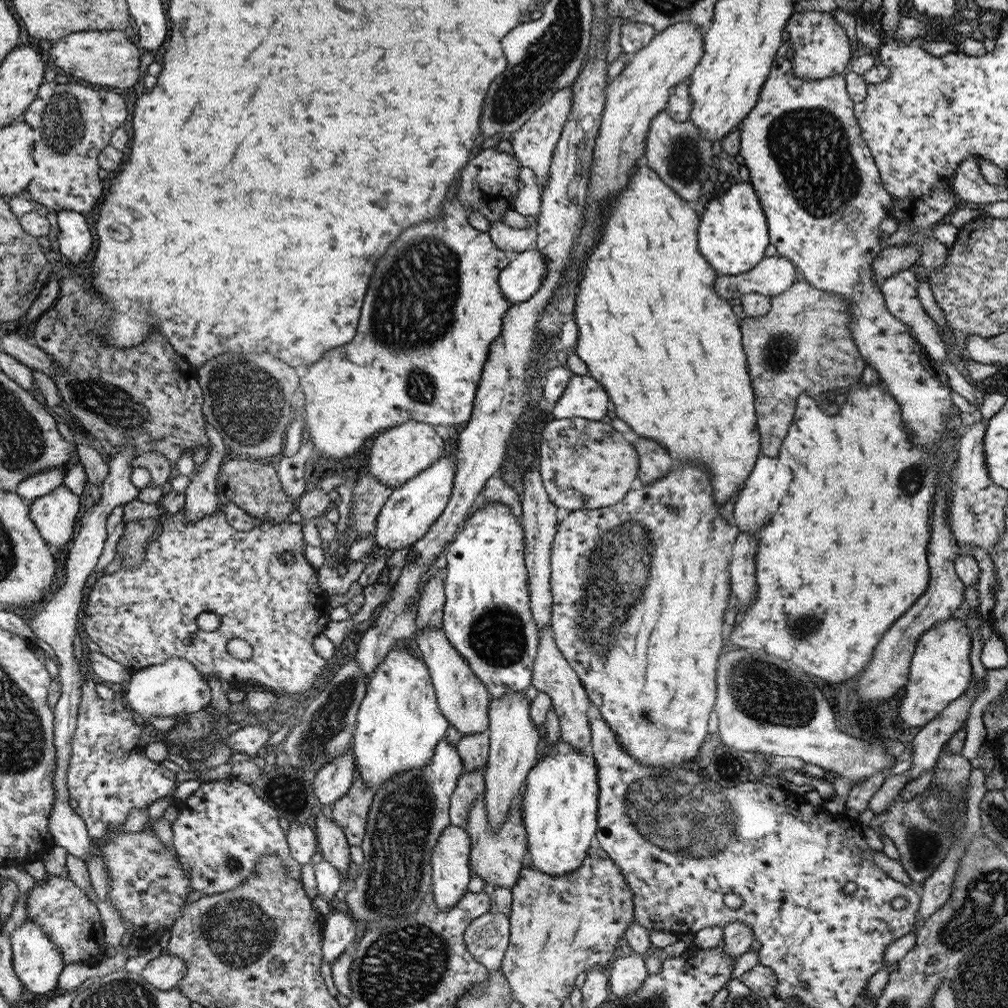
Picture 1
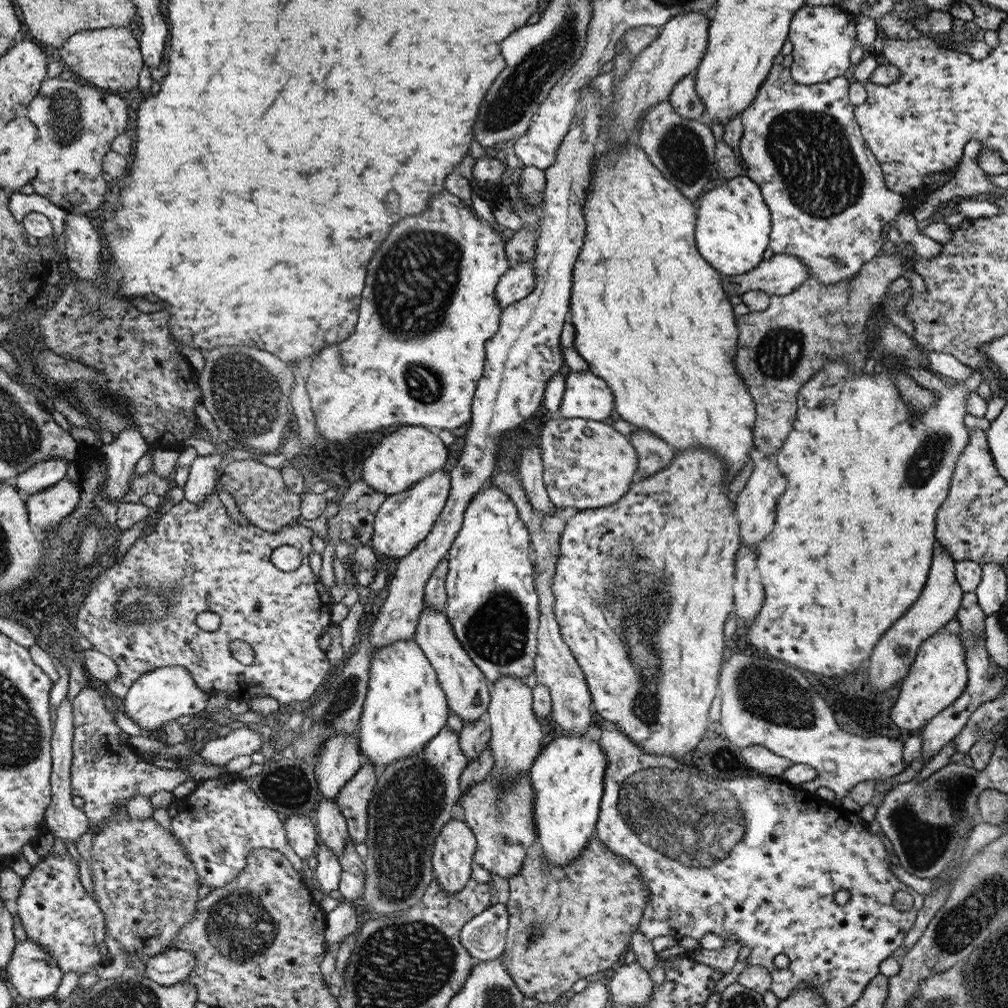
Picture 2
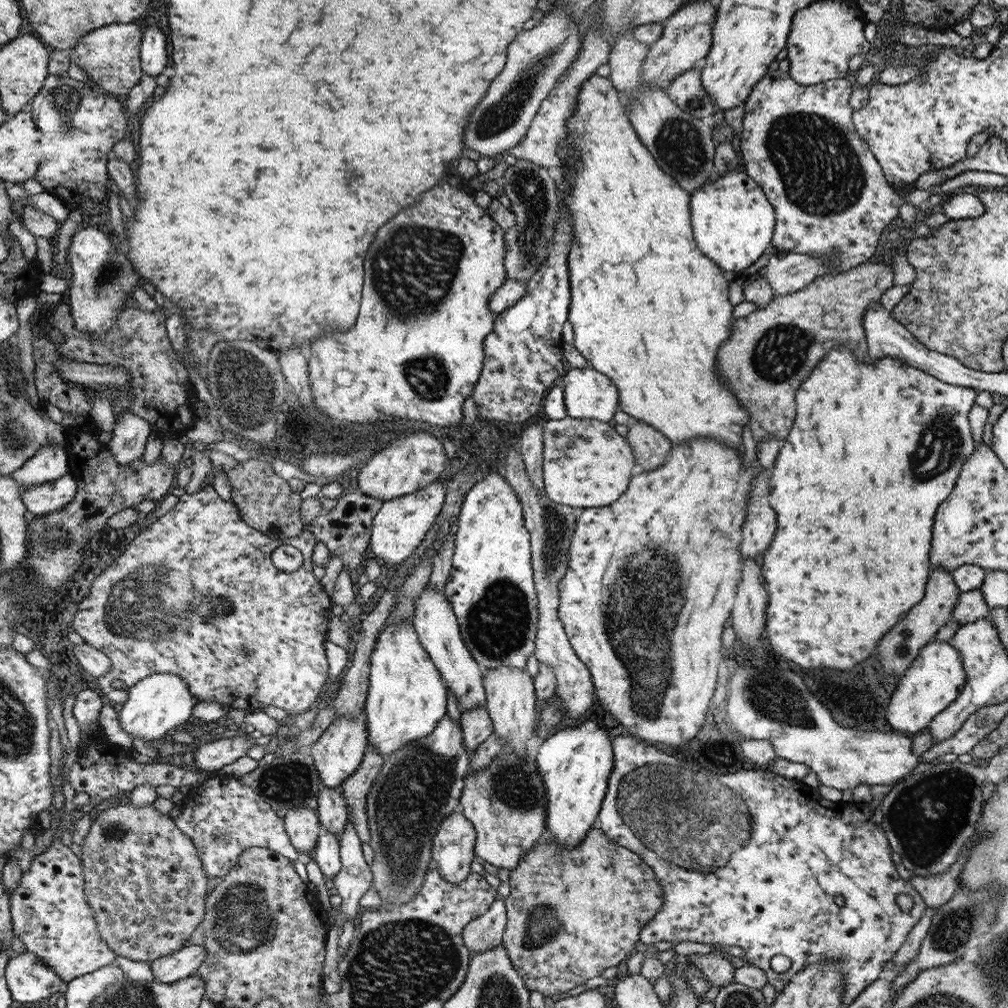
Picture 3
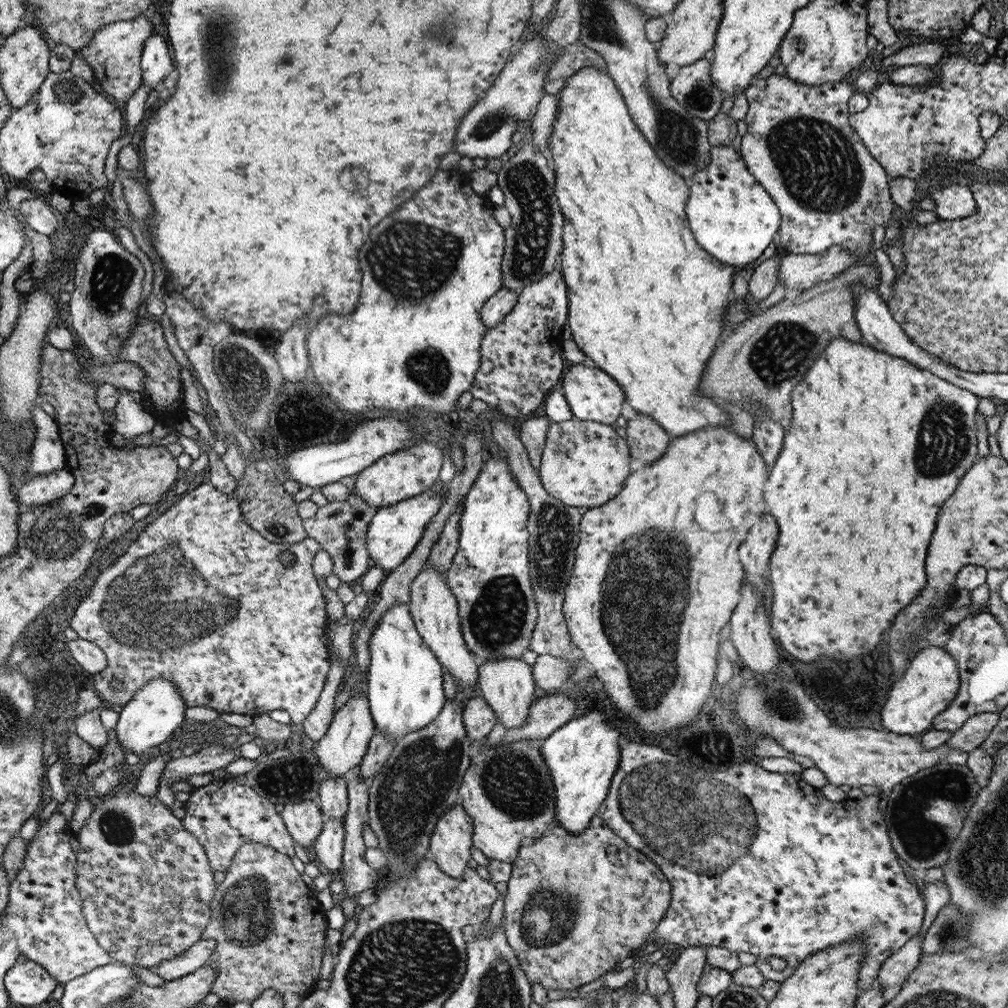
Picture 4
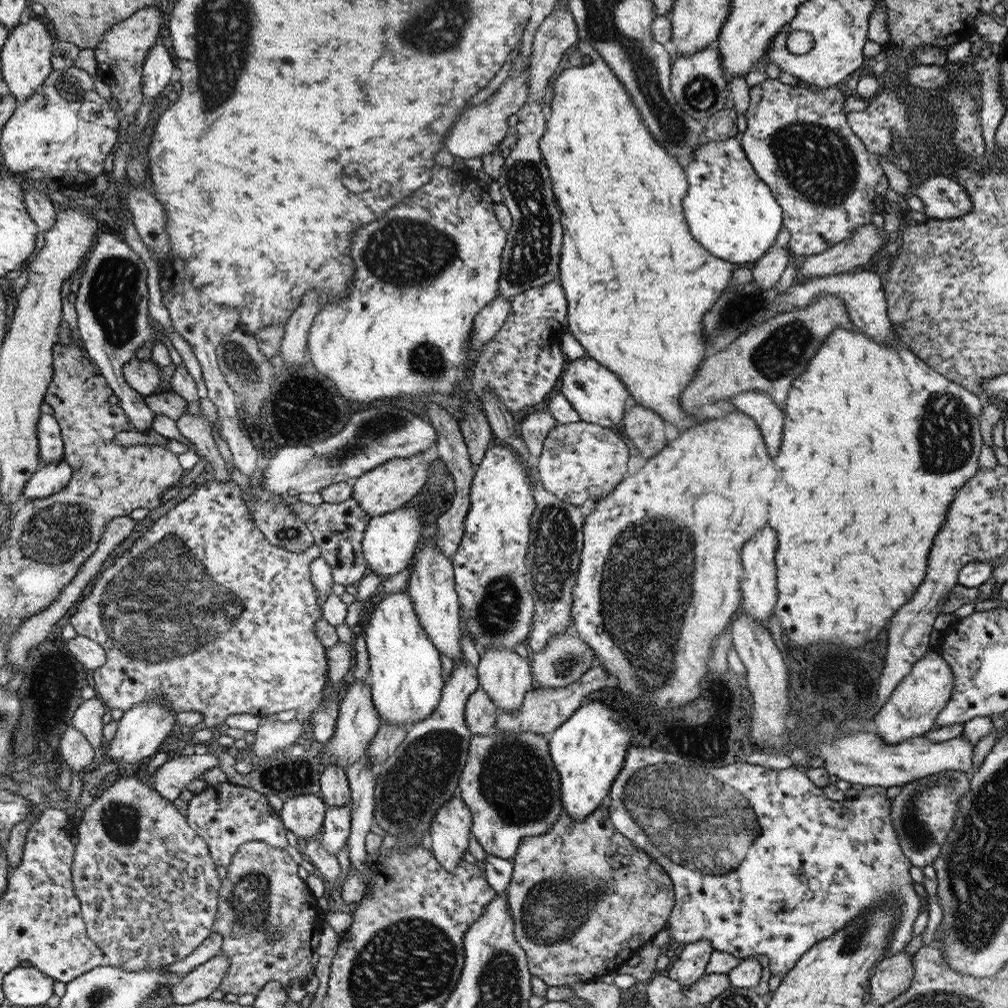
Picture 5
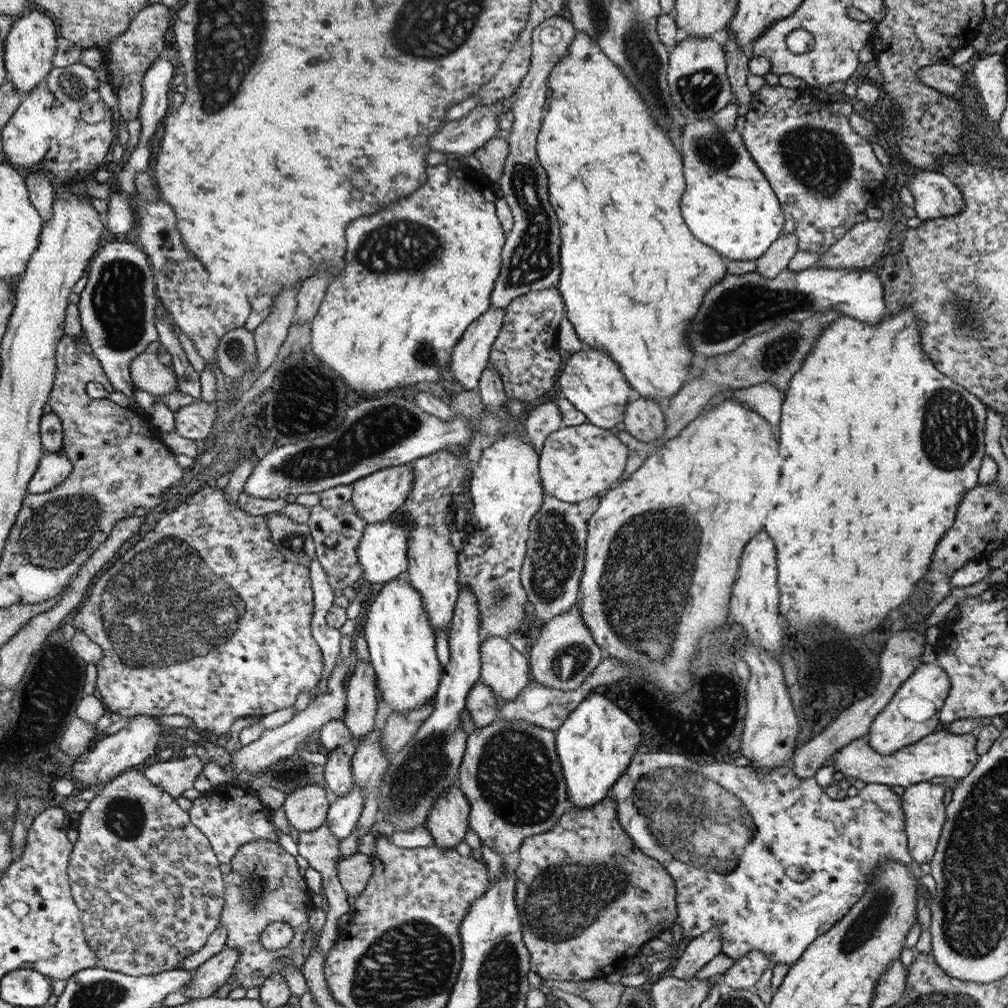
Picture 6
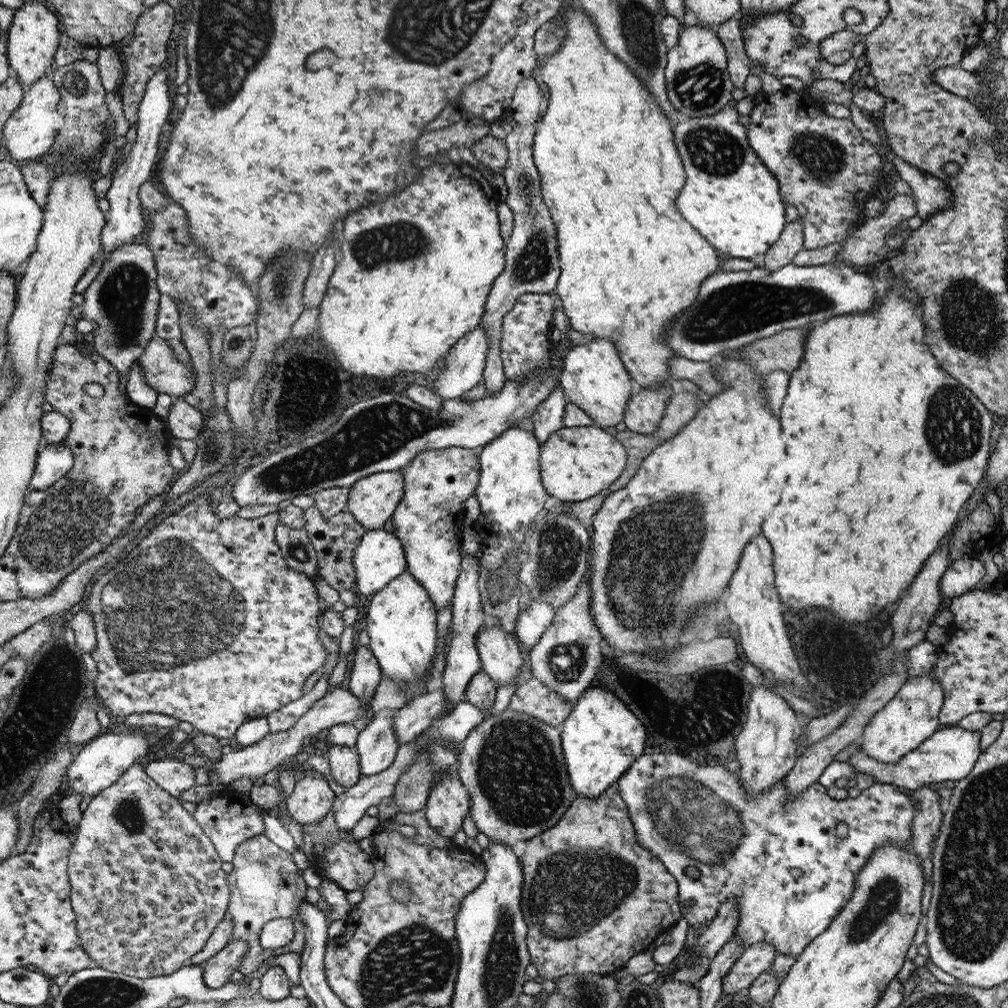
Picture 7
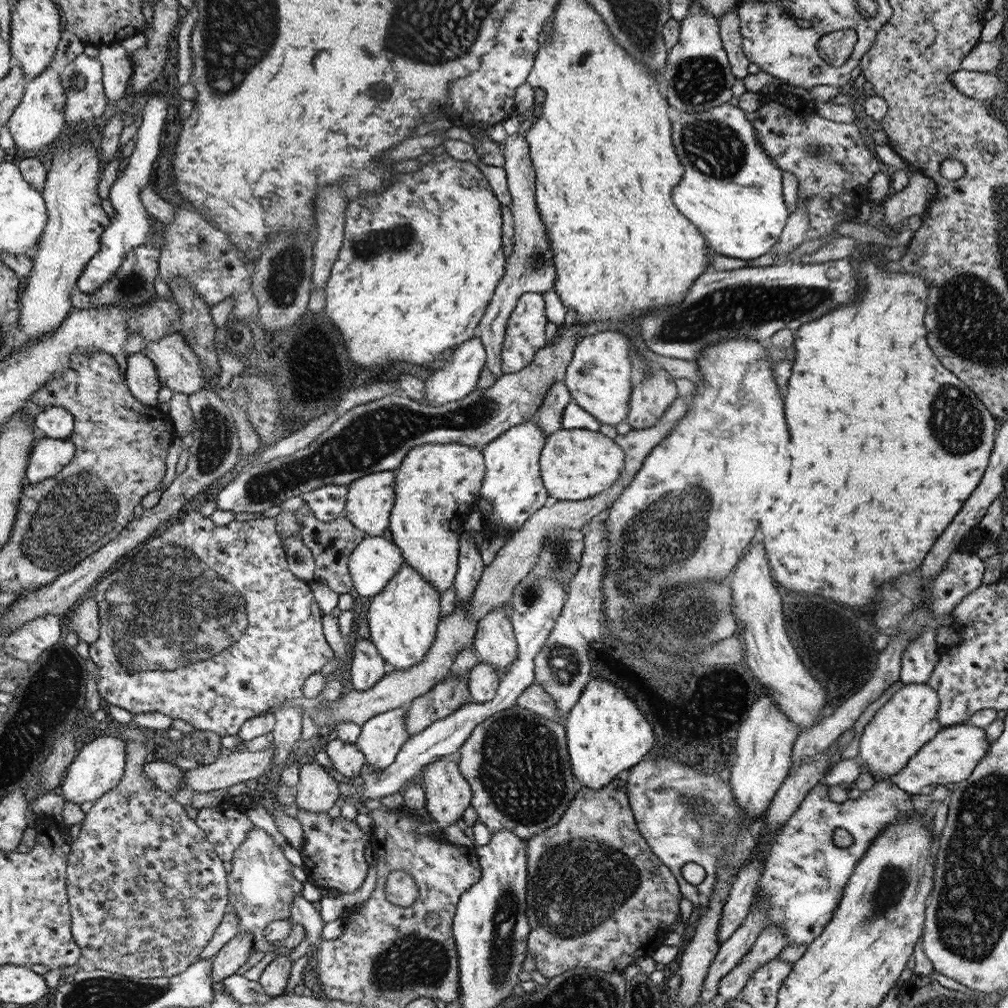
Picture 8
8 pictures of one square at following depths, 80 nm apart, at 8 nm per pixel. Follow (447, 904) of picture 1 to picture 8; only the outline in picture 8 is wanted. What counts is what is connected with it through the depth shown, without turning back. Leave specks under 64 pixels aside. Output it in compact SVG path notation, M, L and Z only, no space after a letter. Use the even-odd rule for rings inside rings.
M428 764L423 780L427 792L426 815L438 823L441 833L457 822L464 808L470 807L474 792L459 764Z

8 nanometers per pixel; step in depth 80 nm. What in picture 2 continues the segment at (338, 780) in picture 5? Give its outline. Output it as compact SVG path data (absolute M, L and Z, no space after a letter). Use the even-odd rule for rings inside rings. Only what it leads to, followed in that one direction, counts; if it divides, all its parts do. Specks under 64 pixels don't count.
M336 799L334 801L320 800L312 815L316 823L320 844L328 846L340 858L341 852L346 848L346 840L348 840L349 834L346 819L340 812Z

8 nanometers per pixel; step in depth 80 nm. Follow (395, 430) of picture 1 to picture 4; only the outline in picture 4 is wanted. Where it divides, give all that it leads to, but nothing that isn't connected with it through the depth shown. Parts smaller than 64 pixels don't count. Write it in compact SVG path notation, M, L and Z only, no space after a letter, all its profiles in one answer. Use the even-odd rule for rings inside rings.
M424 439L416 441L412 446L387 454L374 465L364 469L353 479L356 494L374 508L386 508L397 502L416 497L430 489L439 478L440 468L444 462L442 449Z

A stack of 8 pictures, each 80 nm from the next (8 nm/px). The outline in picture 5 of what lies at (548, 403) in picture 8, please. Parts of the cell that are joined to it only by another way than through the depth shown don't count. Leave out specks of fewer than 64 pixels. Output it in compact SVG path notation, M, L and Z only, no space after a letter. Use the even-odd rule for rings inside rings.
M549 410L526 414L525 419L518 428L518 435L526 443L528 450L537 460L543 452L543 442L548 433L556 428L557 422Z

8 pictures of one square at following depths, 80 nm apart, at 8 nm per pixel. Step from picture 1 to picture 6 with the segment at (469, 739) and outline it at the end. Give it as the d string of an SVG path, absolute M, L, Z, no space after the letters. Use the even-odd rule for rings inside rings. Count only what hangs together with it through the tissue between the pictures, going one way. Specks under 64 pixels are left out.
M482 678L476 681L474 688L467 696L467 712L473 720L473 727L483 727L498 718L498 698L491 686L483 683Z

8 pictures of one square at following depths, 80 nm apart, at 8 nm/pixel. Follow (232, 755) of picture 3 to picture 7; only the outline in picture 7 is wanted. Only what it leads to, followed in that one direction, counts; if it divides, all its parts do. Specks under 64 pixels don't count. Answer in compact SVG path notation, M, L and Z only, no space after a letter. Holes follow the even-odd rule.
M179 756L168 757L165 761L148 763L144 770L150 779L154 779L168 795L179 797L184 791L195 786L195 770L192 766L185 764Z

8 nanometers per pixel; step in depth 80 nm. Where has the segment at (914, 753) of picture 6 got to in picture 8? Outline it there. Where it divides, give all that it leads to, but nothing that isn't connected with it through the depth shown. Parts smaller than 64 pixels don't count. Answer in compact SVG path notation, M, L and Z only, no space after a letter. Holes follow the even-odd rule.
M963 723L942 727L941 731L910 758L908 765L898 774L888 777L886 781L896 784L909 795L917 795L930 790L934 785L953 786L966 781L974 768L980 765L985 754L989 751L991 742L988 740L985 728Z

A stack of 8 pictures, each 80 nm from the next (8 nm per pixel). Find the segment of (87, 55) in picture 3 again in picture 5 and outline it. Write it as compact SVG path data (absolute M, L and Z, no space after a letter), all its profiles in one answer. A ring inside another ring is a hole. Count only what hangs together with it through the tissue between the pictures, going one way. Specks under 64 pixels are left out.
M146 7L113 26L101 38L100 44L92 48L96 55L98 76L110 86L114 98L120 104L122 115L126 119L138 112L140 106L144 104L143 65L151 48L160 40L160 26L163 26L162 13L158 7Z

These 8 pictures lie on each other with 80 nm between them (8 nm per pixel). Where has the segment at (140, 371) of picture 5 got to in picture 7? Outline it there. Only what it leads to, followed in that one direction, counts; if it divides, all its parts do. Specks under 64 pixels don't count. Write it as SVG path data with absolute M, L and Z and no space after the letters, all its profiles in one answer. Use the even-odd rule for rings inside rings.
M154 337L148 342L144 353L135 362L145 374L145 381L157 393L169 394L173 398L191 392L195 376L182 364L168 342Z

